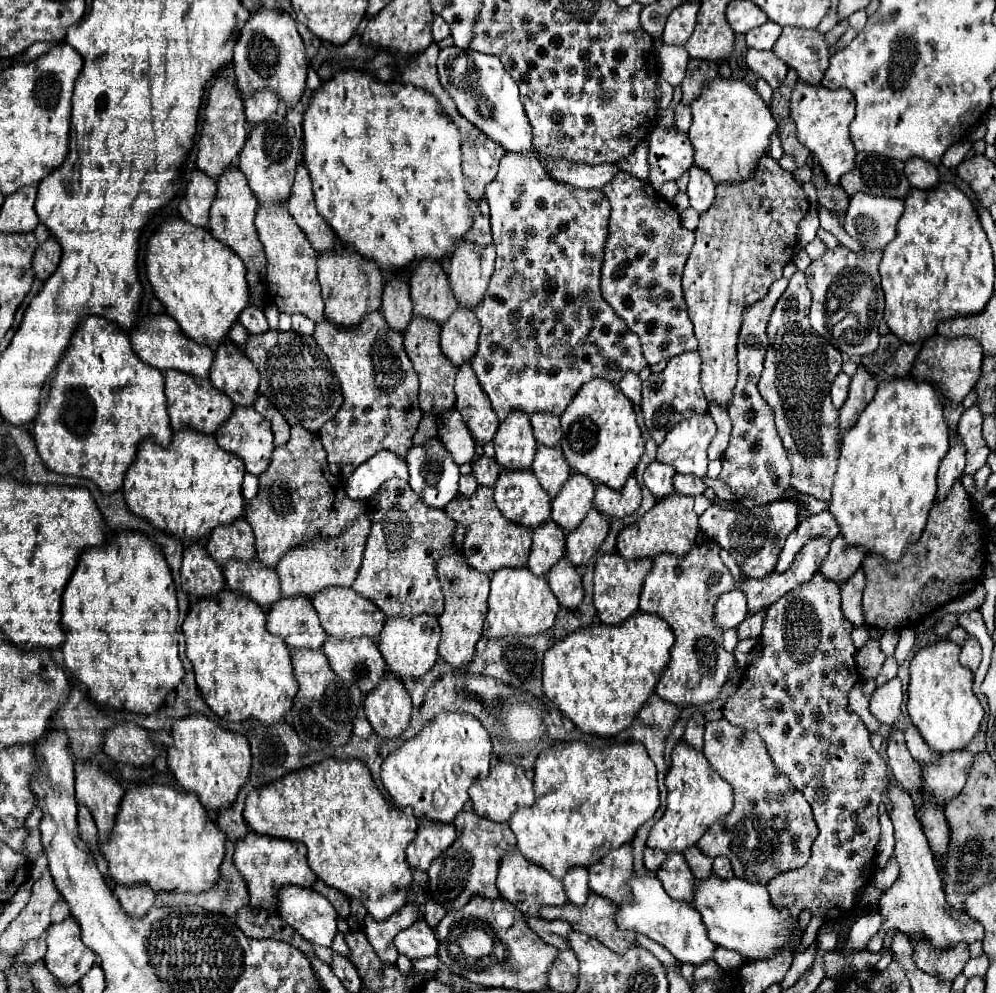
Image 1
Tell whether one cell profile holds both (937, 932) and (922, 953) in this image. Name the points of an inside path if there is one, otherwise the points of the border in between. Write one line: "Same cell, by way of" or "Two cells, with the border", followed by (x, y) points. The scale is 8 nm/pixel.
Two cells, with the border (908, 934), (918, 933), (927, 936), (927, 939), (930, 939), (935, 947), (943, 949), (955, 946), (957, 943), (960, 942), (965, 942), (969, 944)

